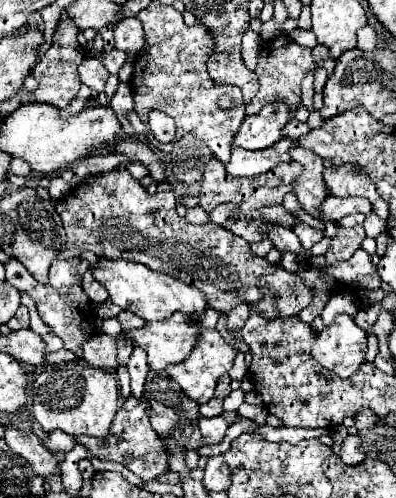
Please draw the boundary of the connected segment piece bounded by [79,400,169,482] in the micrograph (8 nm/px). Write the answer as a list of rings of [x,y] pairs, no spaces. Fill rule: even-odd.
[[[129,400],[123,404],[123,408],[117,412],[113,424],[111,424],[111,432],[105,440],[93,440],[89,436],[81,436],[79,442],[93,452],[99,460],[113,460],[113,462],[121,462],[123,466],[127,466],[127,470],[131,470],[135,476],[139,476],[141,480],[149,482],[159,478],[163,472],[167,472],[167,458],[169,452],[165,452],[161,438],[153,432],[151,424],[149,424],[149,416],[147,410],[143,406],[135,406],[133,410],[129,410]]]

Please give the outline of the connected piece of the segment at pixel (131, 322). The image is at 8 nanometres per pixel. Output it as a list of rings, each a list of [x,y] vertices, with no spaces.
[[[121,312],[119,314],[119,322],[121,322],[121,326],[123,326],[123,330],[133,330],[133,328],[141,328],[145,322],[139,318],[139,316],[135,316],[135,314],[129,314],[129,312]]]

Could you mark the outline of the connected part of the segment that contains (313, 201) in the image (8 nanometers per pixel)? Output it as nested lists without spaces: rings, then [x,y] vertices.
[[[301,146],[291,148],[289,156],[291,156],[291,160],[295,160],[303,166],[303,172],[293,182],[293,192],[299,198],[301,208],[307,214],[317,218],[319,202],[329,194],[325,188],[325,182],[323,182],[323,158]]]

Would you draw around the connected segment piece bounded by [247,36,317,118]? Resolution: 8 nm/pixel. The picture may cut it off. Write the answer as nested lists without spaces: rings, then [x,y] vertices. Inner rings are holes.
[[[287,36],[275,38],[271,42],[265,42],[259,54],[259,64],[257,64],[257,78],[259,78],[259,92],[253,98],[253,102],[247,106],[247,114],[253,116],[257,114],[265,104],[273,104],[273,102],[285,102],[289,106],[289,114],[291,118],[295,118],[295,112],[301,104],[301,80],[305,78],[307,72],[315,72],[317,64],[313,62],[313,54],[311,48],[299,46],[297,42],[293,42]]]

